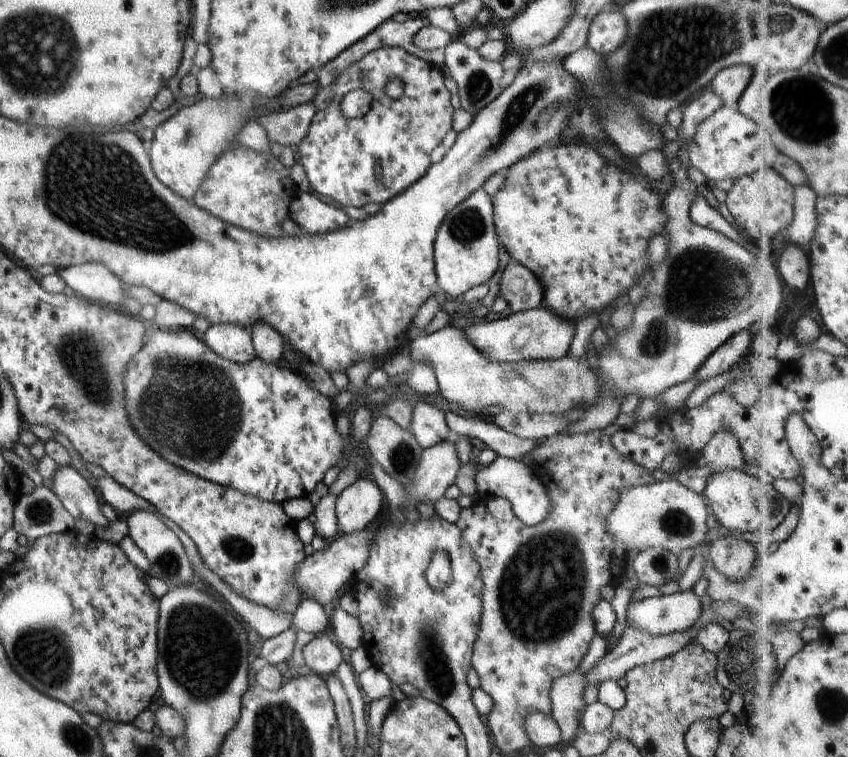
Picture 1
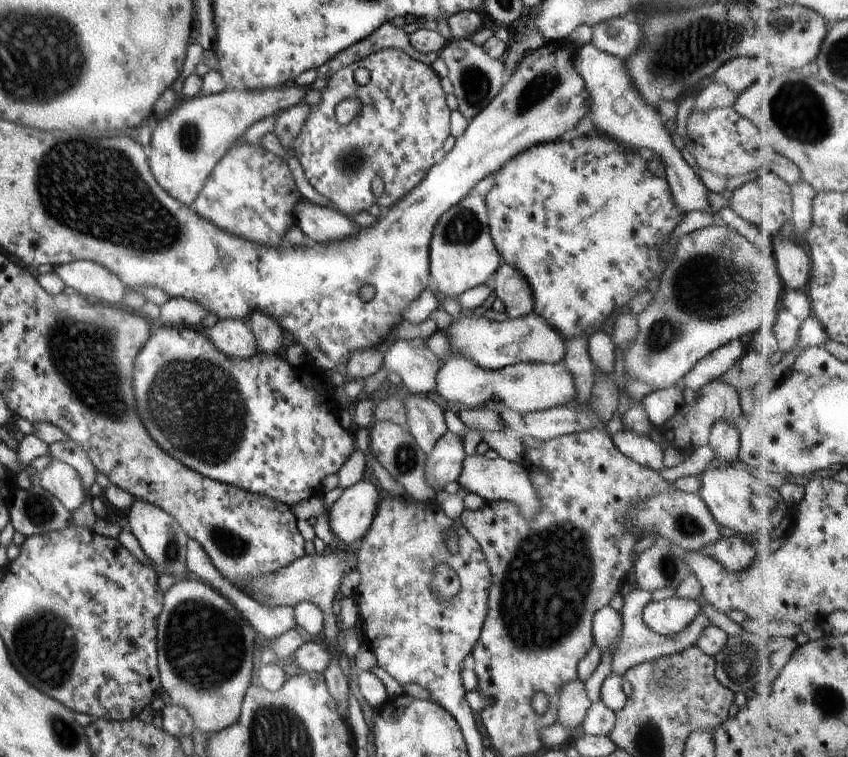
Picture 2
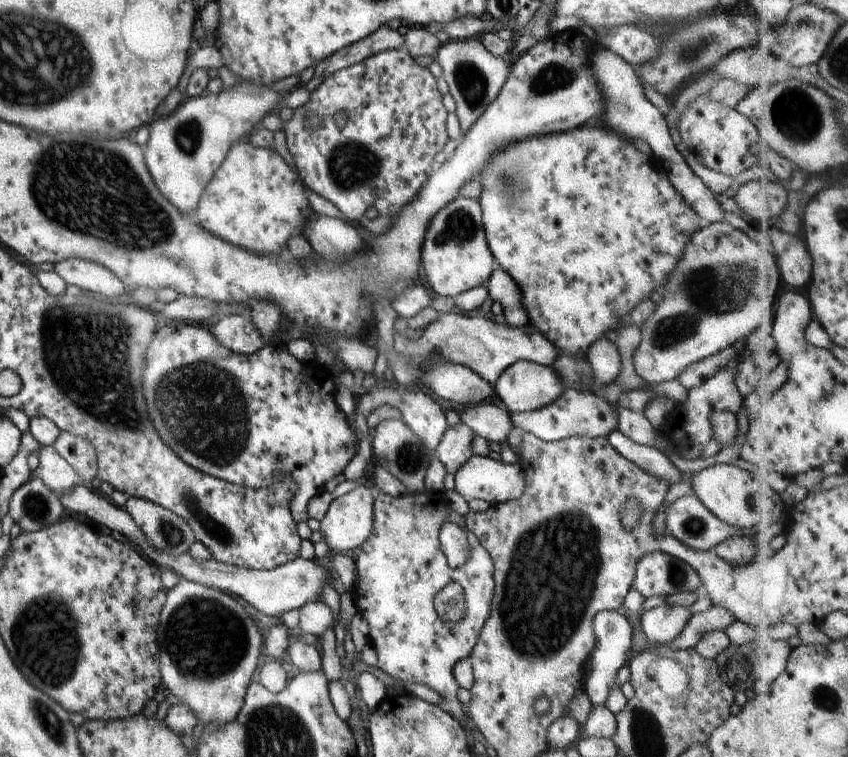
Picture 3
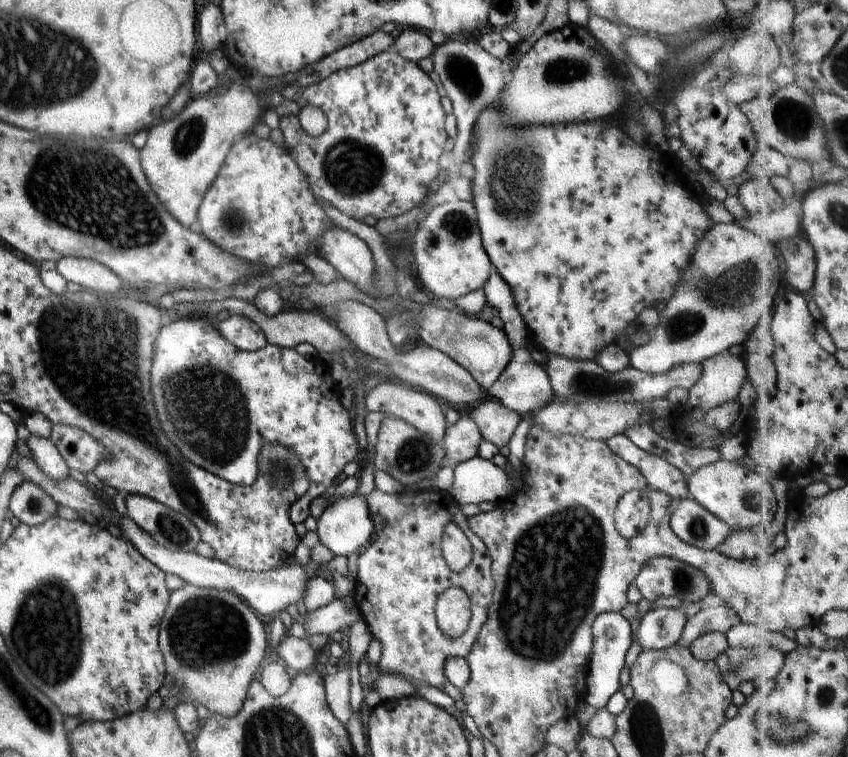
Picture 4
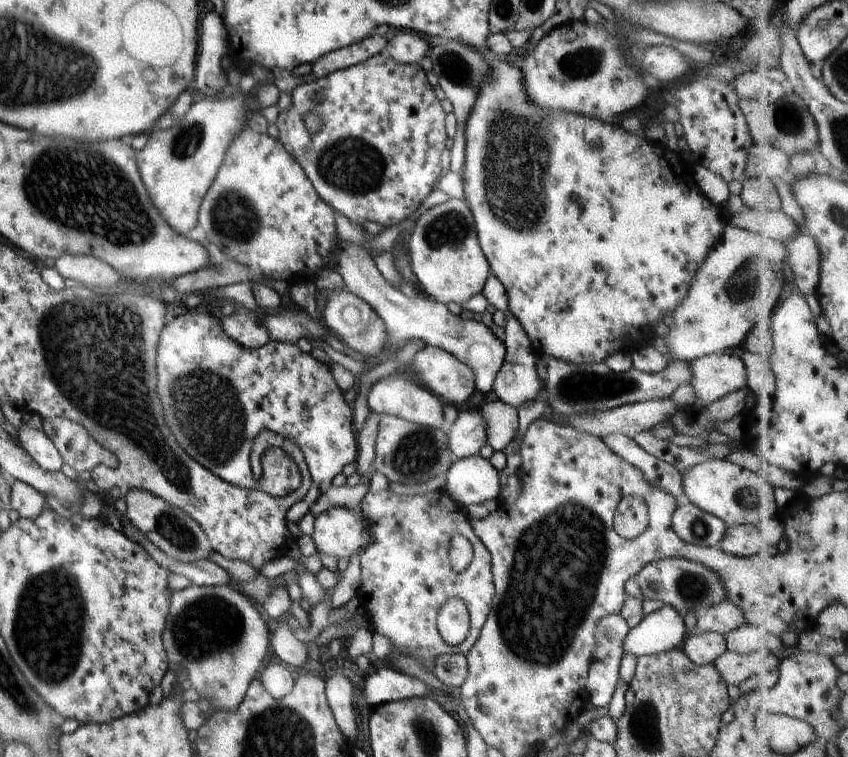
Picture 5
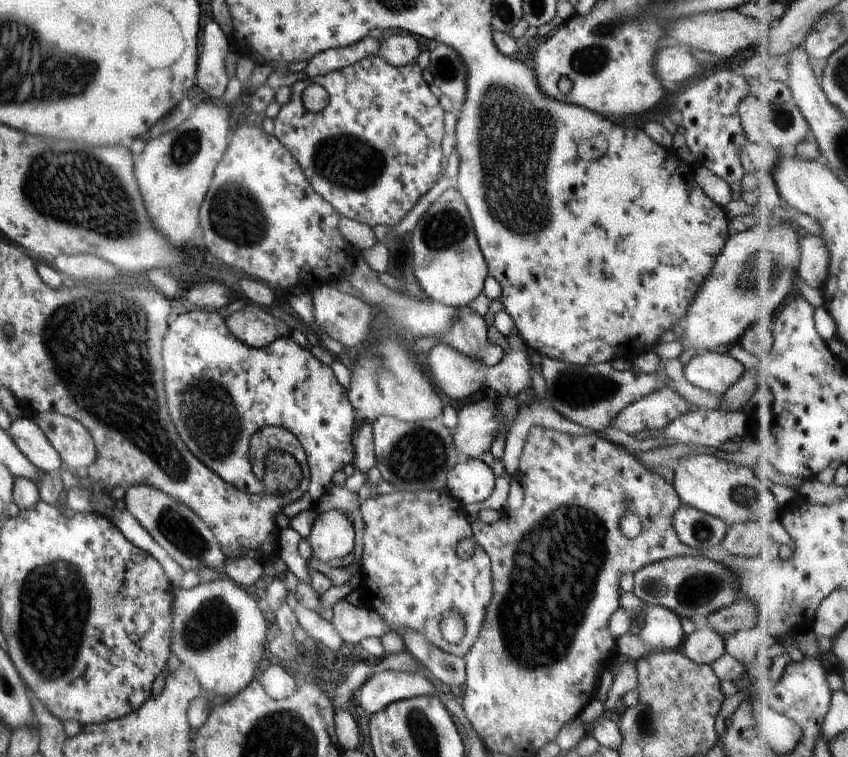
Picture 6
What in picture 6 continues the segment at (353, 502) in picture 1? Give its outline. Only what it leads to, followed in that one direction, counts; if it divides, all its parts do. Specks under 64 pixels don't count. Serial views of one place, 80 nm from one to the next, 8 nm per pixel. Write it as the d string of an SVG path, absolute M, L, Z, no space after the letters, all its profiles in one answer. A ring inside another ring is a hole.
M333 510L319 513L306 540L310 543L313 558L328 564L334 558L344 558L353 552L359 534L343 511Z

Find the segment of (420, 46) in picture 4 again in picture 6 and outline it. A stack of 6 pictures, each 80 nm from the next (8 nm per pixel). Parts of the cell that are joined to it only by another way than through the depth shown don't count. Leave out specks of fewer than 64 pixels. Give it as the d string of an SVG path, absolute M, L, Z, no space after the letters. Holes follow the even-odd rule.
M406 33L405 36L392 35L382 40L377 55L392 66L401 67L416 62L421 52L416 40Z

